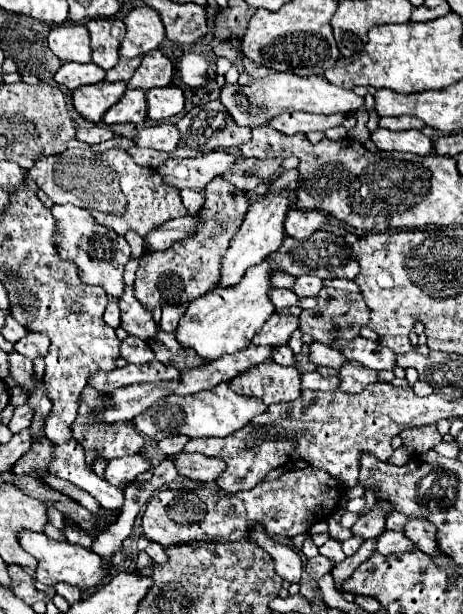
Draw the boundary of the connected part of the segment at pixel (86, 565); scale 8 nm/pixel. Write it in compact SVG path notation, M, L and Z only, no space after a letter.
M21 530L19 544L25 552L29 552L31 556L37 558L35 578L45 586L51 586L57 582L67 582L67 584L73 584L73 586L79 586L85 590L85 588L95 588L95 586L103 584L105 576L109 576L109 570L105 570L101 566L101 562L103 562L101 556L85 550L83 546L51 540L43 532L31 532L31 530Z

